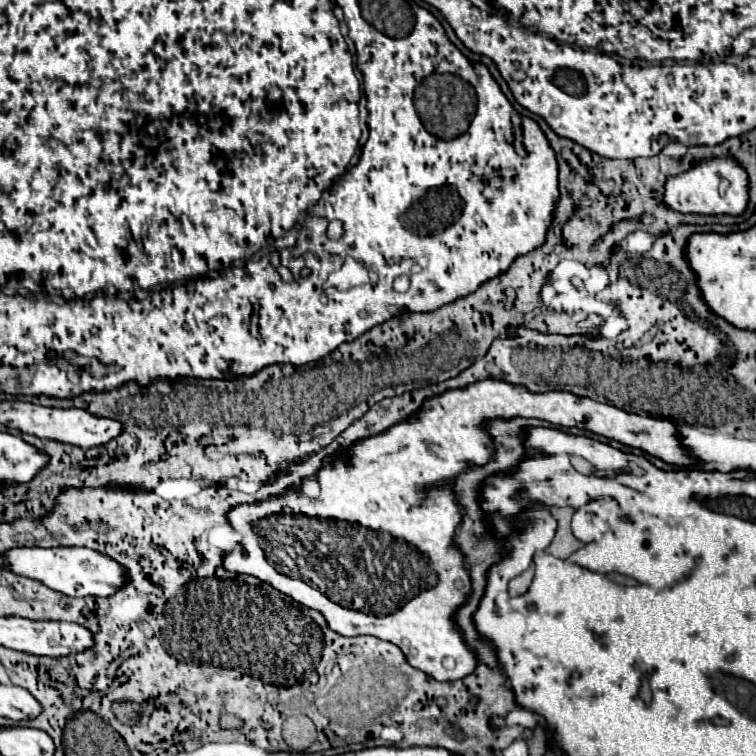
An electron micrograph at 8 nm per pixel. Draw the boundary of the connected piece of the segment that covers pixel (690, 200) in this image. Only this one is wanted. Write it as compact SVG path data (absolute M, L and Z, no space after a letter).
M735 158L701 160L691 170L671 176L665 182L663 204L681 214L709 214L709 216L741 216L749 204L749 174Z

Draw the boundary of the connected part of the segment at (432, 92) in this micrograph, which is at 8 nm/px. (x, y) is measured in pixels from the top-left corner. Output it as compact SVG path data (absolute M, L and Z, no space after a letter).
M431 74L415 88L415 110L429 134L439 140L453 140L467 132L475 110L477 110L477 96L469 82L461 80L455 74Z

